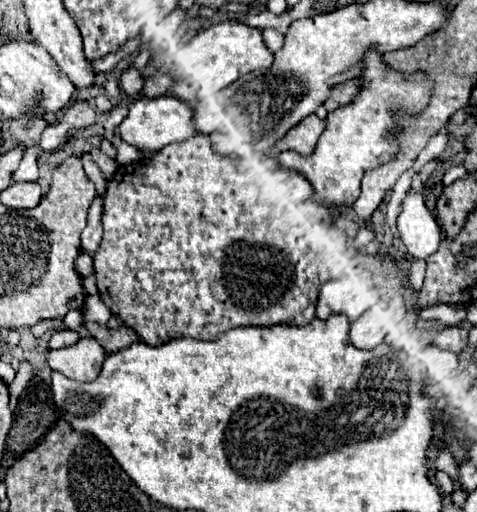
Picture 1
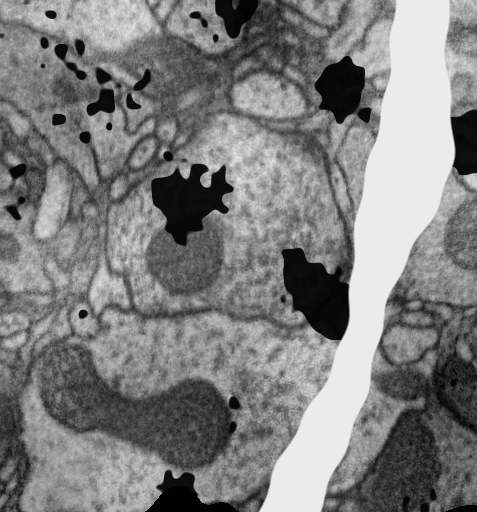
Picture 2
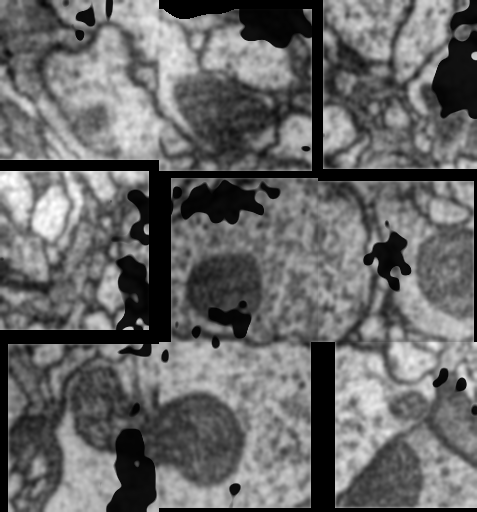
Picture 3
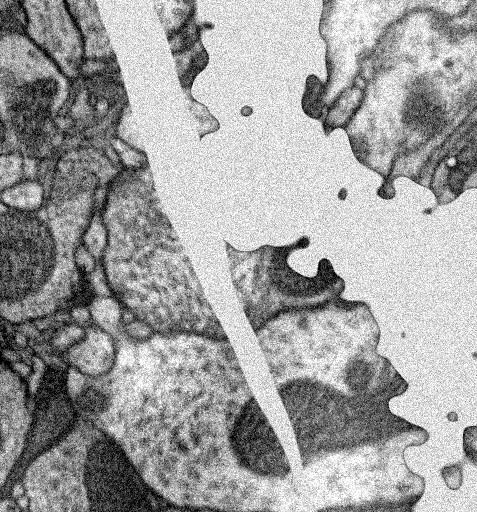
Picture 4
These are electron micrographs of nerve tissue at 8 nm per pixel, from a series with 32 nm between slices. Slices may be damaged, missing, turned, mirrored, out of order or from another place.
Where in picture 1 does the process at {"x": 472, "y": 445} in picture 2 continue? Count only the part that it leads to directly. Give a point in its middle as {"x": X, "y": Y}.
{"x": 68, "y": 486}

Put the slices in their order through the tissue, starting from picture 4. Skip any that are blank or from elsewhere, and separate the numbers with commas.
4, 3, 1, 2

